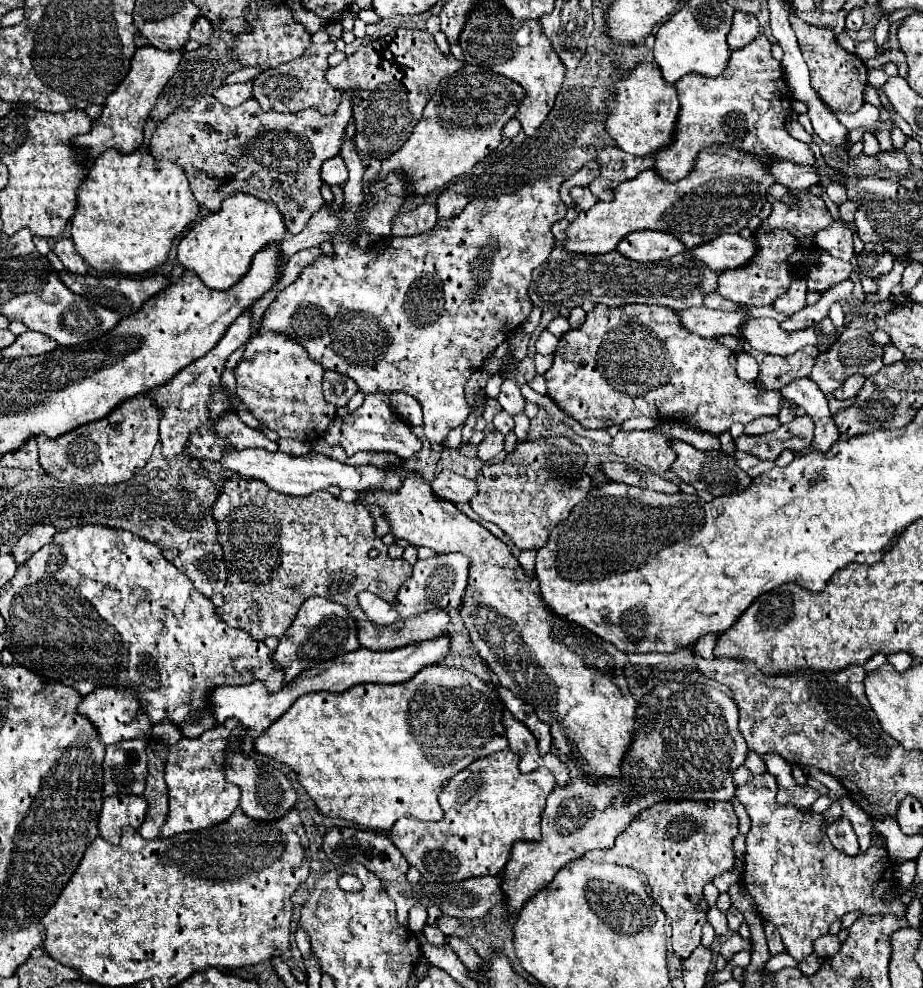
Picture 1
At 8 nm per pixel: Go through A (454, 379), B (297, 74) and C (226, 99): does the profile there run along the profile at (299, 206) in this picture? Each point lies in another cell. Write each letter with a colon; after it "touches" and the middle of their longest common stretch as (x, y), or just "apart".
A: touches (341, 146)
B: touches (300, 110)
C: touches (228, 106)

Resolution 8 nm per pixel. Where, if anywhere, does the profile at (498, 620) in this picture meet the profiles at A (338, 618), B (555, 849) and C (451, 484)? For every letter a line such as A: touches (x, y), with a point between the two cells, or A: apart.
A: apart
B: touches (627, 749)
C: touches (445, 499)

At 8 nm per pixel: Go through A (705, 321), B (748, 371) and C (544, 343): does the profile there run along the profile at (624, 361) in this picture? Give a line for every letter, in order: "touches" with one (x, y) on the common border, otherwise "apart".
A: touches (691, 331)
B: touches (737, 375)
C: touches (556, 347)

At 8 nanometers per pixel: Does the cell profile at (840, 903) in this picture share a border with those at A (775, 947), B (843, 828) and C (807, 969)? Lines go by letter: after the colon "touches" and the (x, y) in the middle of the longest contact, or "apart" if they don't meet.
A: touches (778, 932)
B: touches (836, 847)
C: touches (805, 958)

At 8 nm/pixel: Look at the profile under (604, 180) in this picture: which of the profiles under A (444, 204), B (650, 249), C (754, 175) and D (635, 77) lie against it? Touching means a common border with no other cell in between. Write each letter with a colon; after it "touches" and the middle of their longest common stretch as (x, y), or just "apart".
A: apart
B: apart
C: touches (625, 181)
D: touches (632, 154)

